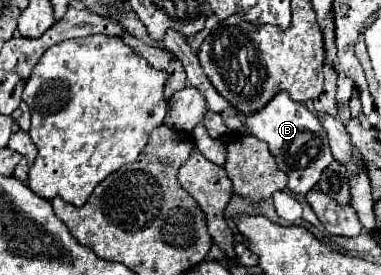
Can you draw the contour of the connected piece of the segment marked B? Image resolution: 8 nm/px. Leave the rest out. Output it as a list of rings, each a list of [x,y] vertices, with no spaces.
[[[287,92],[275,94],[275,98],[271,98],[271,102],[267,102],[267,106],[263,106],[263,110],[257,110],[255,114],[237,112],[237,118],[249,128],[253,136],[267,142],[279,170],[283,170],[289,176],[287,188],[295,194],[303,196],[305,192],[309,192],[317,184],[321,172],[333,162],[331,150],[317,114],[309,112],[303,104],[291,100]]]

